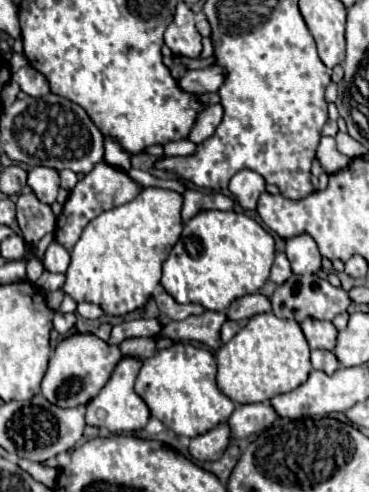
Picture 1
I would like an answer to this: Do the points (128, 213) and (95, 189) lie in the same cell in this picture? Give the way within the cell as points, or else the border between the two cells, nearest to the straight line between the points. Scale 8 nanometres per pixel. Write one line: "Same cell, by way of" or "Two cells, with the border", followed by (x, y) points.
Two cells, with the border (77, 244), (85, 226), (91, 220), (97, 218), (99, 214), (111, 210), (111, 208), (122, 206), (134, 200), (142, 188)

